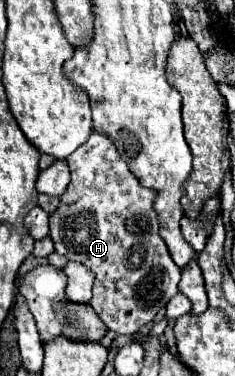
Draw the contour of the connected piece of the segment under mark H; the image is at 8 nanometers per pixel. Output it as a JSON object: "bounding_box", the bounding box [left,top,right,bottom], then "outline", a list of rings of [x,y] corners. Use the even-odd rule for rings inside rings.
{"bounding_box":[50,132,180,334],"outline":[[[92,132],[90,138],[66,158],[72,180],[62,194],[60,208],[50,216],[50,236],[56,252],[82,262],[96,274],[90,306],[108,330],[134,334],[152,322],[160,308],[178,292],[180,268],[172,262],[166,242],[160,238],[154,210],[156,192],[144,188],[120,158],[114,142]],[[142,246],[142,264],[132,268],[132,248]]]}

